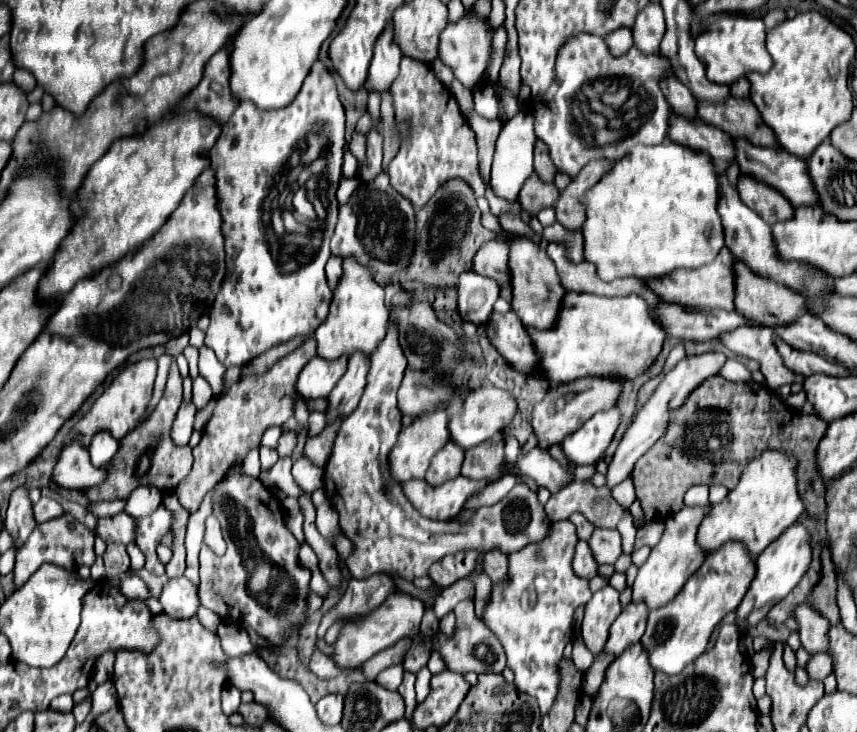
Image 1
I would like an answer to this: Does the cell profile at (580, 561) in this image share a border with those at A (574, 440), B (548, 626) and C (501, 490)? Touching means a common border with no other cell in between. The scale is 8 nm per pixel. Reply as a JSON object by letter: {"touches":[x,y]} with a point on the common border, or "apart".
{"A":"apart","B":{"touches":[573,566]},"C":"apart"}

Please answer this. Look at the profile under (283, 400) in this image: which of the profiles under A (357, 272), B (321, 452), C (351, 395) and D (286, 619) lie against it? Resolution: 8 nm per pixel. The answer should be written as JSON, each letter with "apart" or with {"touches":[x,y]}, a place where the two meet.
{"A":{"touches":[316,344]},"B":"apart","C":"apart","D":{"touches":[226,471]}}

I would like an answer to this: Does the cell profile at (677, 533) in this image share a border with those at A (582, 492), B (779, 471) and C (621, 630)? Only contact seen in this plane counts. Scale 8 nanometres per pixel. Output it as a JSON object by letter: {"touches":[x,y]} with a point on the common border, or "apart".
{"A":"apart","B":{"touches":[696,533]},"C":{"touches":[643,603]}}

